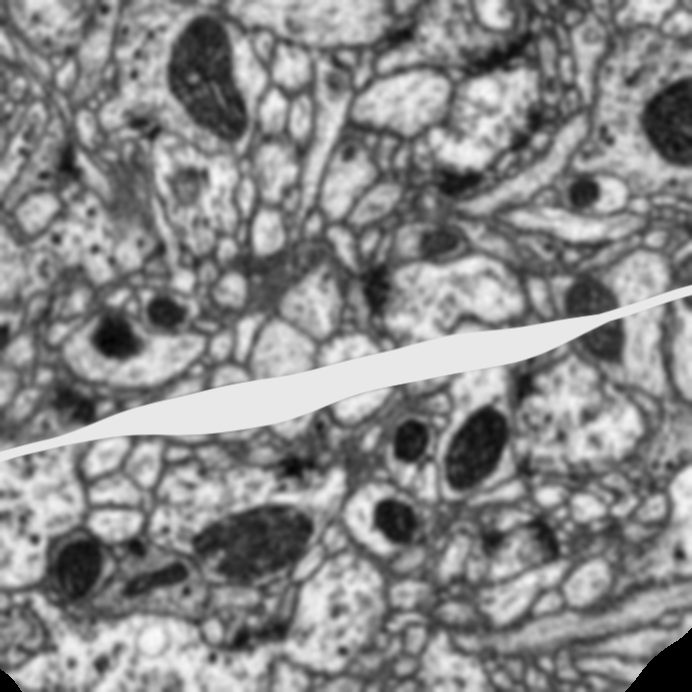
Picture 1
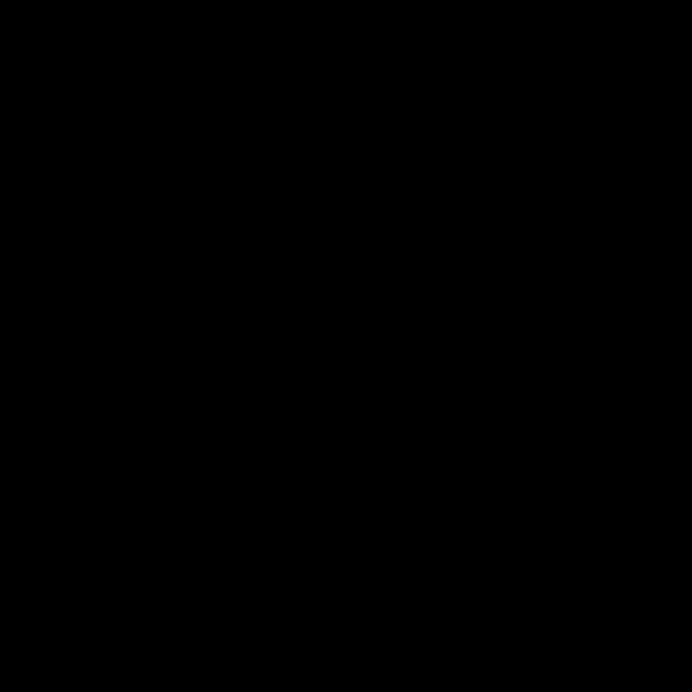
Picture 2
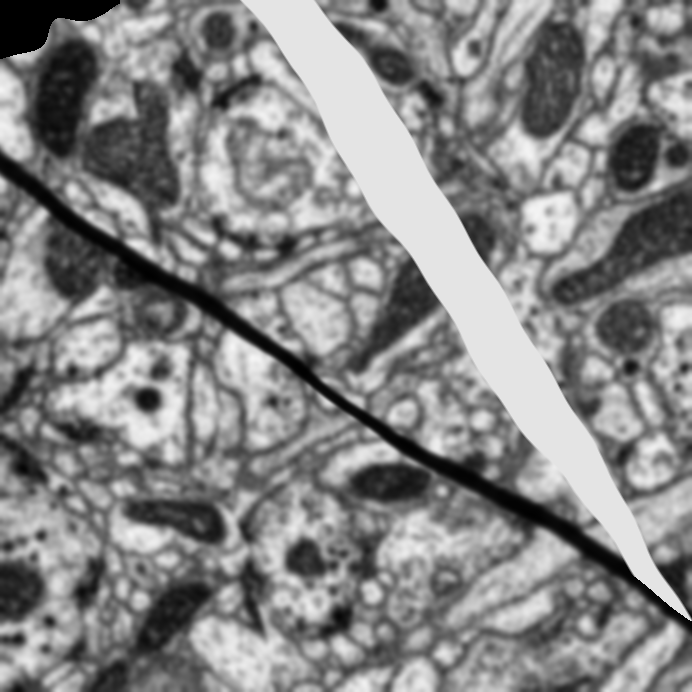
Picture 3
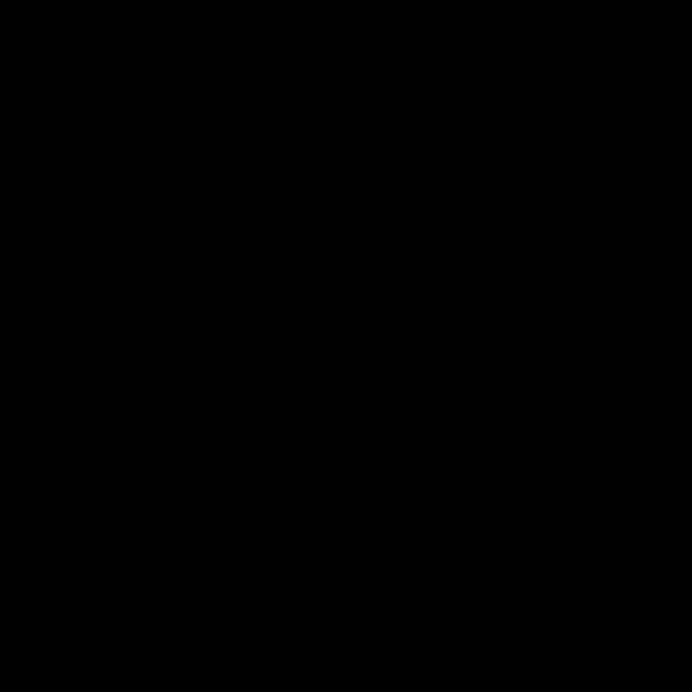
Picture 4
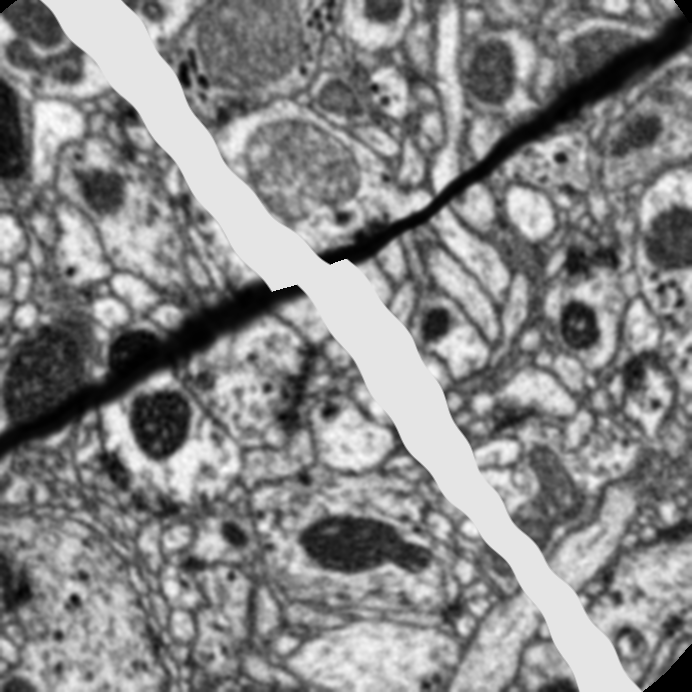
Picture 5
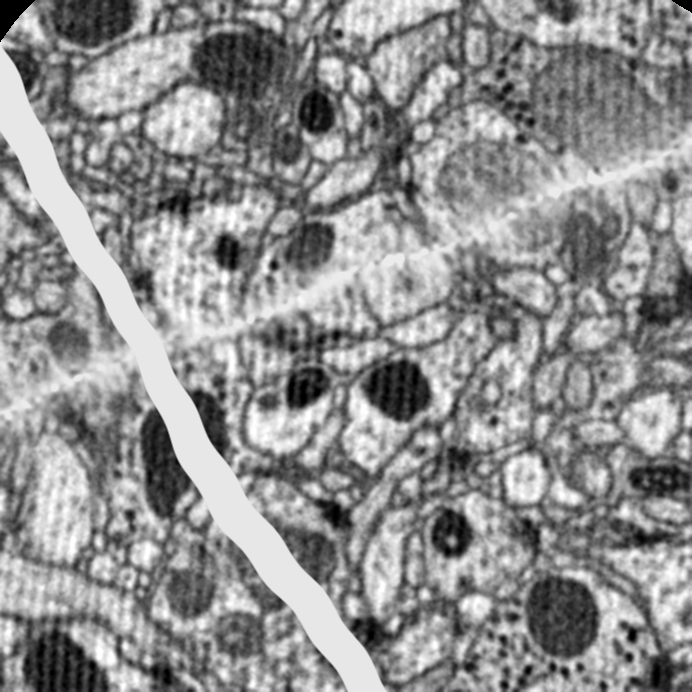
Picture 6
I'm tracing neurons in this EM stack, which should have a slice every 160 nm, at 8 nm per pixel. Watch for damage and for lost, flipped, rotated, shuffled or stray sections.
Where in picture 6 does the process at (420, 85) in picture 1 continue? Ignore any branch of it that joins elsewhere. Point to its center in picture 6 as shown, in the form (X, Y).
(187, 119)

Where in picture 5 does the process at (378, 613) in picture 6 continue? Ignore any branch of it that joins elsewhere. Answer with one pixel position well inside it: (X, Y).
(528, 388)

